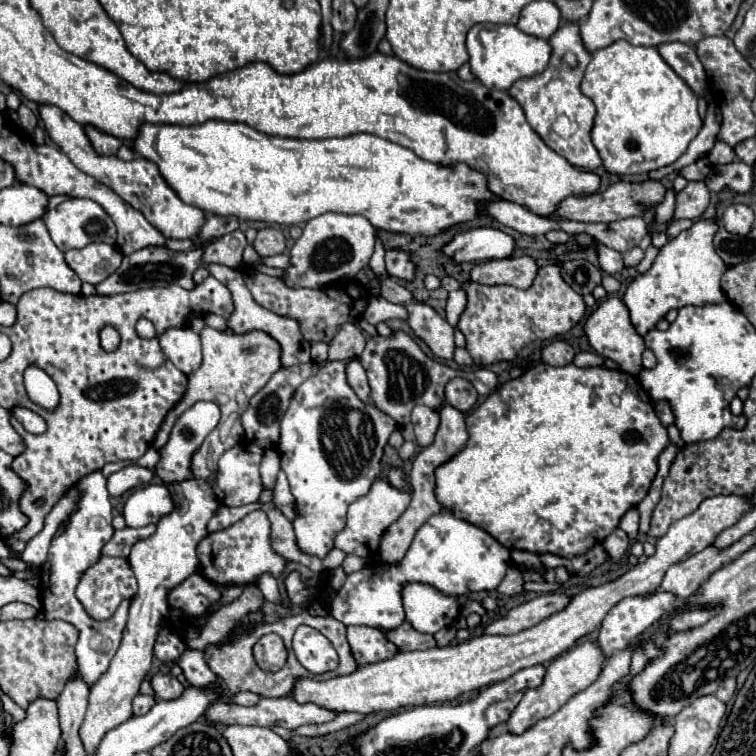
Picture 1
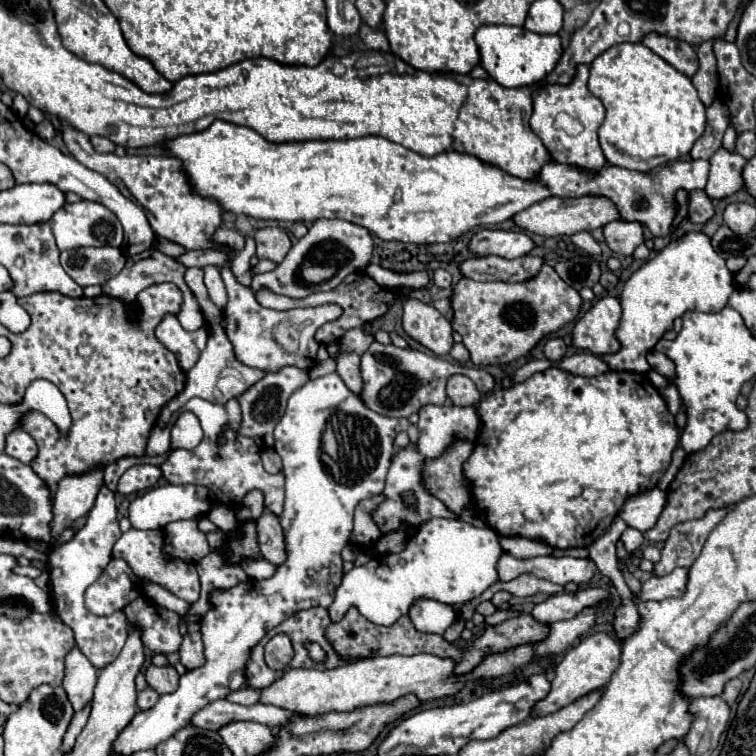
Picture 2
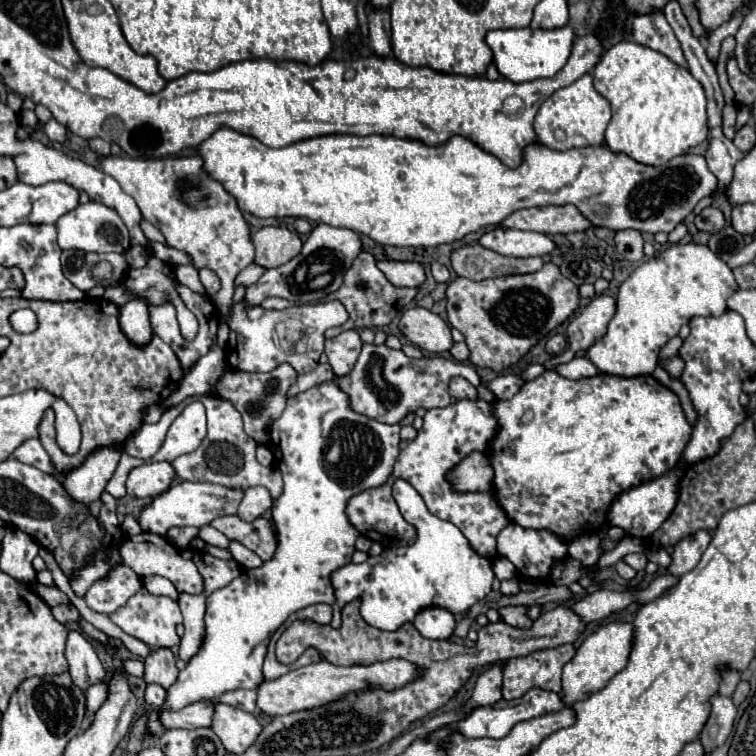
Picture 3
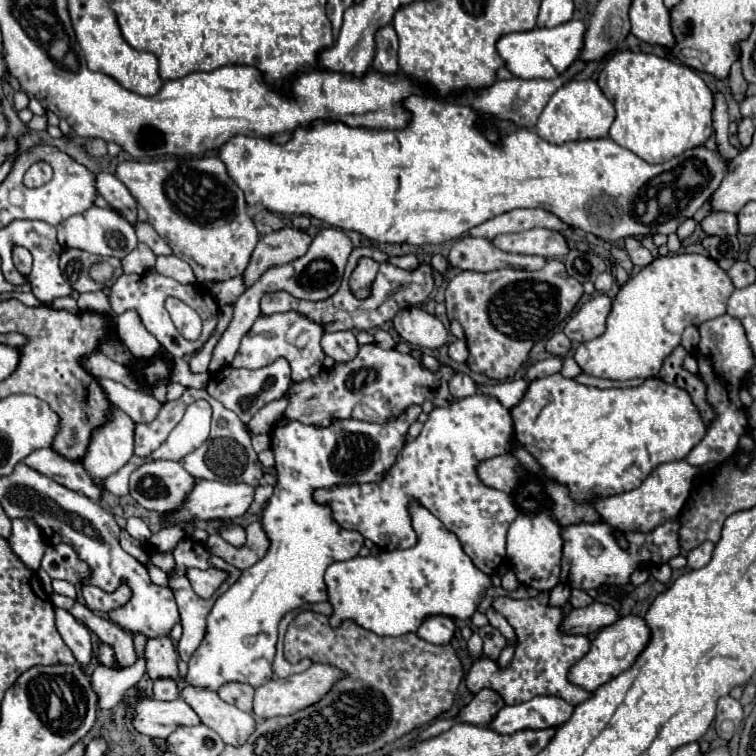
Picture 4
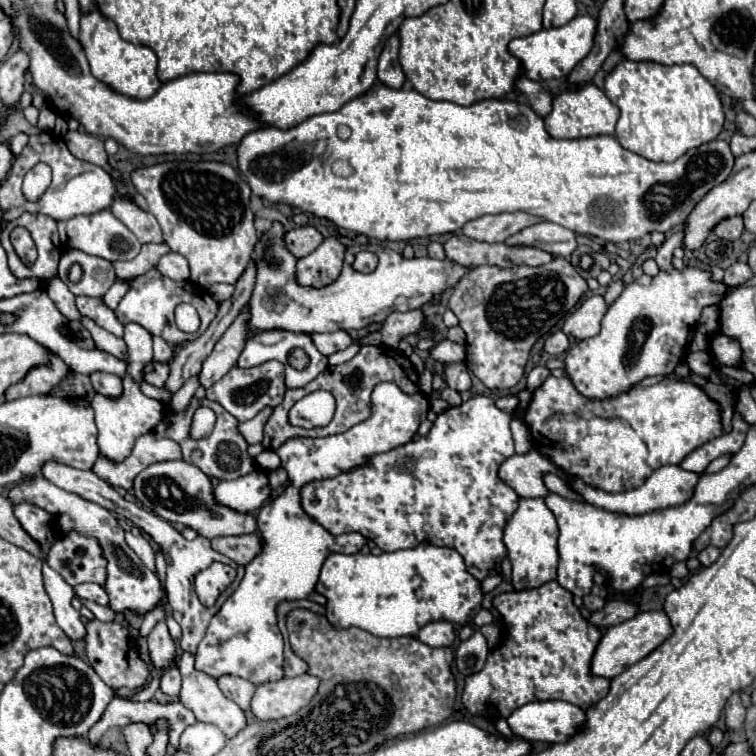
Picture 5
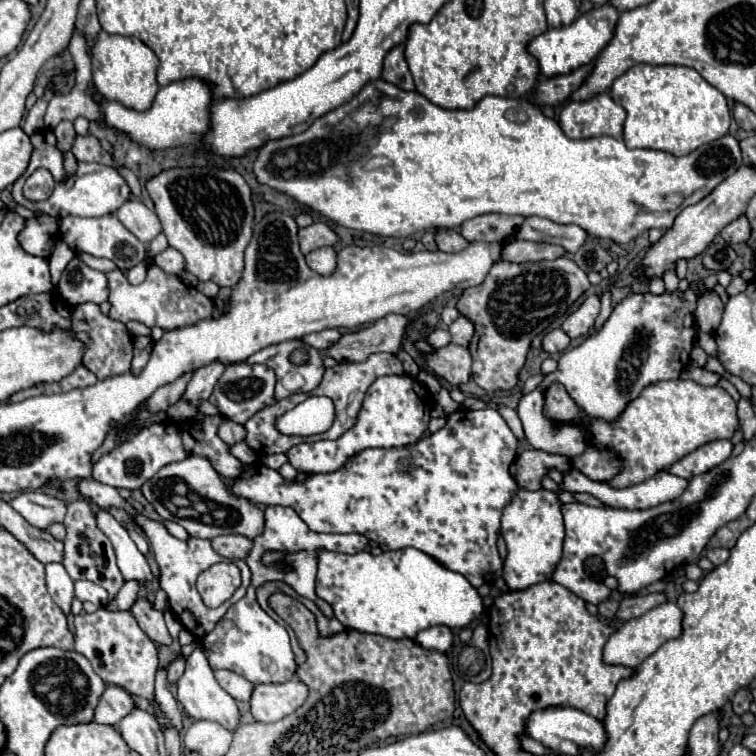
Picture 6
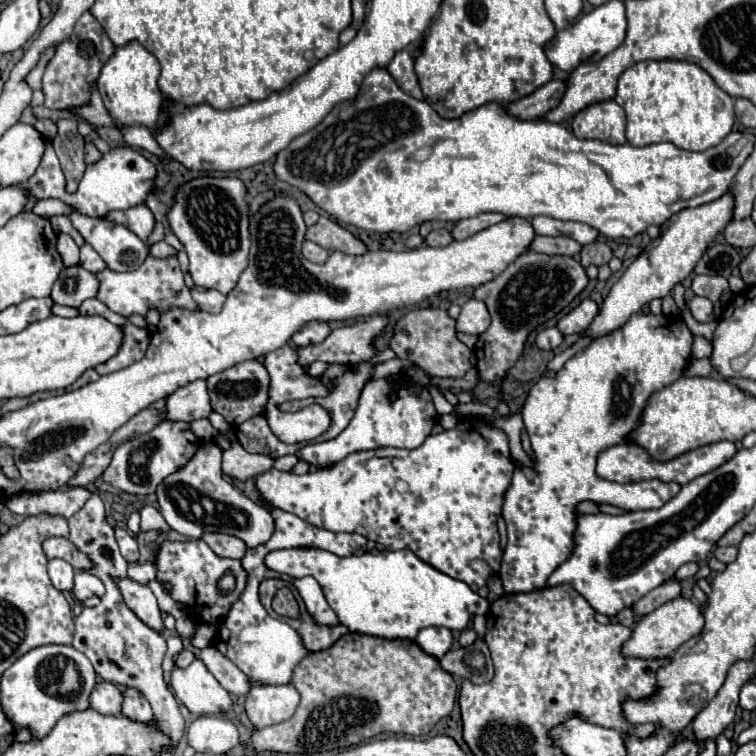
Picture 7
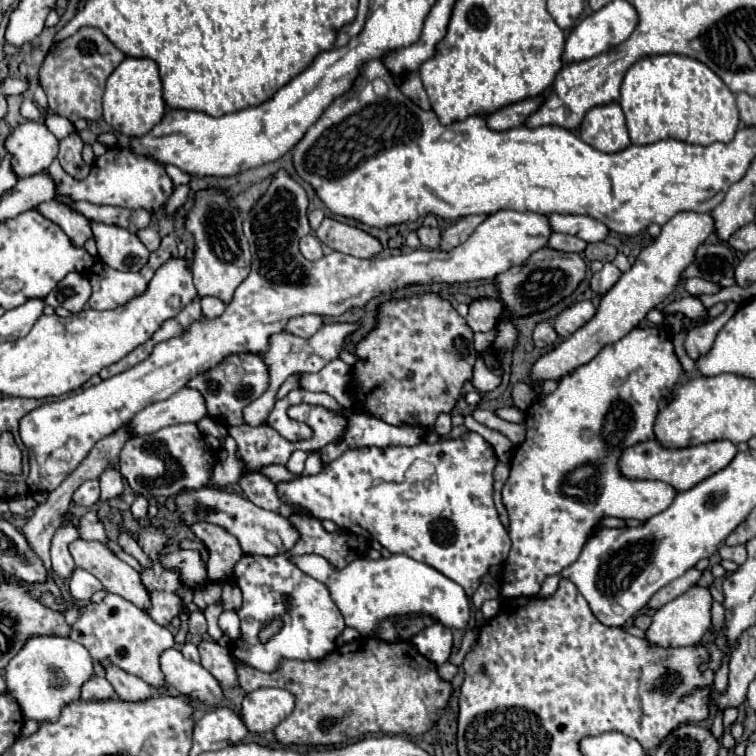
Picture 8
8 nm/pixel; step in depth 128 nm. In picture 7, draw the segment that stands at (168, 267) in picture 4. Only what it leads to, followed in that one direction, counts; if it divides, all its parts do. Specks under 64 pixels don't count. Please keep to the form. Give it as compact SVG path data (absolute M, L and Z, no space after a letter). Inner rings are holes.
M160 240L160 242L156 242L156 244L152 244L150 246L150 254L154 256L154 258L164 258L164 256L172 256L176 250L172 248L172 246L168 246L164 240Z

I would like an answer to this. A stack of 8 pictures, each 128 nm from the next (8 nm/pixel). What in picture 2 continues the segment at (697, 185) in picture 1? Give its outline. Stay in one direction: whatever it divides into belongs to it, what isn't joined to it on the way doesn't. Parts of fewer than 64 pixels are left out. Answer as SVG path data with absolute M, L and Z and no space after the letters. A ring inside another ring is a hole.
M704 192L690 194L688 216L690 216L690 222L694 222L694 224L706 224L714 216L714 206L708 200L708 196L704 196Z

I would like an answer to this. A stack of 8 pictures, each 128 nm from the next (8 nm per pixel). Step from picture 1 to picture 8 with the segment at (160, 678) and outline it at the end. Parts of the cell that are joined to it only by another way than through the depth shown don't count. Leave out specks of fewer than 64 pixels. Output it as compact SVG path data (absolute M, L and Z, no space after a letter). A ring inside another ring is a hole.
M76 540L70 544L70 552L76 566L94 574L104 584L106 592L118 594L142 610L150 606L148 592L140 584L140 574L116 558L102 542Z

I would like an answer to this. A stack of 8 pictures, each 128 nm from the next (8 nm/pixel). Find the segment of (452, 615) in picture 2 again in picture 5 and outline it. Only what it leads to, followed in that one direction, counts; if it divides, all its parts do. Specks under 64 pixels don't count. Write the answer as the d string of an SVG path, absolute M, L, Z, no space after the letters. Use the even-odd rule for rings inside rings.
M432 622L420 628L418 640L424 642L426 646L432 648L442 648L442 646L452 646L454 642L454 626L450 622Z

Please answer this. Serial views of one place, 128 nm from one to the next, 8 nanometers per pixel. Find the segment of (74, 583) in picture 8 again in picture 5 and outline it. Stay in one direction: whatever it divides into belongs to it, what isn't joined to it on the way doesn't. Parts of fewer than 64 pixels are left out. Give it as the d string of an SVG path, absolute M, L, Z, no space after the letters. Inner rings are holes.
M78 584L78 586L74 586L74 592L82 600L94 600L94 602L98 602L102 606L108 604L108 594L98 584Z

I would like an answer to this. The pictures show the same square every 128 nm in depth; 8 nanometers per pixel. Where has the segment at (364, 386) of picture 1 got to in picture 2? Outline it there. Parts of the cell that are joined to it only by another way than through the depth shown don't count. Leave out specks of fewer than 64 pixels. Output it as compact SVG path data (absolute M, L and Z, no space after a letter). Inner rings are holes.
M340 340L326 344L328 354L336 360L336 374L344 380L344 384L354 392L360 394L362 378L360 378L360 356L356 352L344 352L340 348Z

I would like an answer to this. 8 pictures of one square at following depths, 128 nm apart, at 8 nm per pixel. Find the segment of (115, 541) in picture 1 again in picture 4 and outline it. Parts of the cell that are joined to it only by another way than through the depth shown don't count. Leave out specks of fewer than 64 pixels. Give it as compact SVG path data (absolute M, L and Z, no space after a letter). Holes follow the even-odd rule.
M152 552L152 564L162 568L164 572L172 572L172 554L158 554L158 552ZM192 568L192 572L188 572L188 580L200 598L210 598L226 578L228 578L228 572L218 568L208 568L208 570Z

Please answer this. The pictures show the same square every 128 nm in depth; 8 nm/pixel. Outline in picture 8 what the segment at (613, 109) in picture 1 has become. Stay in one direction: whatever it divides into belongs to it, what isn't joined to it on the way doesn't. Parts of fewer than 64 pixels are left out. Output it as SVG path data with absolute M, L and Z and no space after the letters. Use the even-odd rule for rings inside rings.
M680 54L638 60L624 76L618 104L624 110L632 144L652 144L664 138L704 146L712 142L730 142L740 122L736 96L722 78L704 62Z

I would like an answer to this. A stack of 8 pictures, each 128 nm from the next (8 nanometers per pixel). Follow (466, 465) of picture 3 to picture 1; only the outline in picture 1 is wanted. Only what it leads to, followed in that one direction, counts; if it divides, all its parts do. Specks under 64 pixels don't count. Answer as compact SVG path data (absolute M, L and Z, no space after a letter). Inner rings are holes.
M444 406L444 408L440 410L440 418L442 418L442 422L440 422L440 428L438 428L438 432L436 432L434 444L428 446L428 448L424 448L424 450L416 456L416 460L414 460L414 464L412 464L412 470L410 470L412 502L410 502L410 506L406 508L406 512L386 530L386 534L384 534L382 542L380 542L382 550L378 548L378 558L380 558L382 562L390 562L390 564L392 564L392 562L396 562L396 560L402 560L404 554L406 554L406 550L410 548L412 538L414 538L414 534L418 532L418 528L420 528L430 516L440 514L440 512L446 510L446 508L438 502L436 492L434 492L434 490L436 490L436 468L442 466L442 464L446 464L446 462L450 462L458 452L462 452L462 450L466 448L468 430L466 430L464 414L462 414L460 410L456 410L456 408L452 408L452 406Z

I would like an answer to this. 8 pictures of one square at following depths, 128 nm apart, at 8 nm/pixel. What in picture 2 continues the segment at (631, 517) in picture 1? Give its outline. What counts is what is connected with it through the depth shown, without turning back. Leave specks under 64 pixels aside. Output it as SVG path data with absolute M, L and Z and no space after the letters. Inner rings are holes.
M626 528L626 532L622 534L622 544L626 548L626 552L636 552L640 550L640 546L644 544L644 536L640 532L636 532L634 528Z

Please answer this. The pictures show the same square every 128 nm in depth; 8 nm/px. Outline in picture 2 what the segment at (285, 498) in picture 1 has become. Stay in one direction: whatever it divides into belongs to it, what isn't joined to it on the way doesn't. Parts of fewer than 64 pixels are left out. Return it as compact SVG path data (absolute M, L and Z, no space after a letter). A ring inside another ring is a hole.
M192 398L192 399L188 400L188 402L186 402L186 404L184 404L184 406L179 411L174 412L174 414L172 414L172 418L170 418L170 422L168 422L168 424L166 424L166 426L164 426L164 428L160 428L160 426L154 426L154 428L152 428L152 432L150 432L150 438L148 438L148 444L146 444L146 454L148 454L148 456L154 456L154 454L166 454L166 452L170 452L170 456L168 456L168 460L166 460L166 462L164 462L164 464L162 464L162 474L164 474L164 478L166 478L166 480L168 480L168 482L170 482L170 484L194 484L194 486L206 486L206 488L210 488L210 490L212 490L212 492L216 492L216 498L218 498L218 494L220 494L220 502L224 502L224 504L226 504L226 506L234 506L234 504L238 504L238 502L240 502L240 500L242 500L242 498L244 498L244 494L246 494L246 492L248 492L248 490L254 490L254 488L258 488L258 490L262 490L262 492L264 492L264 502L266 502L266 508L268 508L268 510L270 510L270 512L274 512L274 514L276 514L276 516L278 516L278 514L280 514L280 512L282 512L282 502L284 502L284 474L268 474L268 472L266 472L266 470L264 470L264 468L262 468L262 462L260 462L260 448L258 448L258 446L256 446L256 442L254 442L254 440L252 440L252 438L246 438L246 436L242 436L242 434L240 434L240 432L238 432L238 430L240 430L240 404L238 404L238 400L236 400L236 398L232 398L232 400L228 400L228 402L226 402L226 404L214 404L214 402L208 402L208 400L202 400L202 398ZM184 411L194 412L194 414L196 414L196 416L198 416L198 420L200 420L200 424L202 424L202 430L204 430L204 440L202 440L202 442L200 442L200 444L198 444L198 446L196 446L196 448L194 448L194 450L172 450L172 452L170 452L170 428L172 428L172 426L174 426L176 420L178 419L178 415Z

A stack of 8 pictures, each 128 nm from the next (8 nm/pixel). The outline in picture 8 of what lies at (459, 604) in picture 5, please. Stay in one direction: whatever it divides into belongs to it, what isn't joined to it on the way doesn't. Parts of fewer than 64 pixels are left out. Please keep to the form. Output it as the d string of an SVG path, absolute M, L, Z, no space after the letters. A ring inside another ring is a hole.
M392 554L390 558L356 558L346 568L334 570L322 556L294 556L290 558L302 572L324 582L330 588L332 600L340 608L346 626L358 630L362 636L374 632L376 624L386 616L406 616L412 612L424 612L434 616L440 624L448 628L466 628L470 620L468 596L454 580L440 574L436 568L412 560L408 556Z

